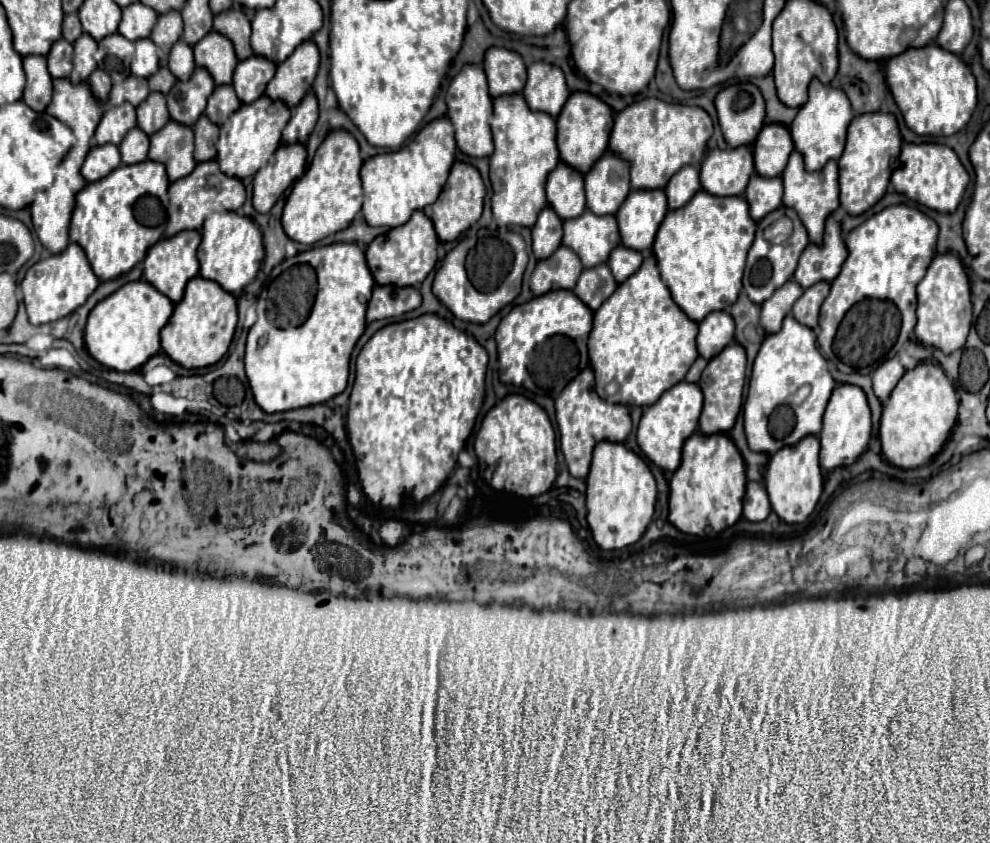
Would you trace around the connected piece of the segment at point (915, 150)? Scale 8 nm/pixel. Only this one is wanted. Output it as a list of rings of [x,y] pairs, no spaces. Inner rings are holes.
[[[935,142],[923,144],[903,144],[899,156],[899,168],[891,174],[891,184],[897,192],[909,196],[911,200],[939,210],[939,212],[955,212],[961,196],[967,188],[967,170],[959,162],[953,148]]]

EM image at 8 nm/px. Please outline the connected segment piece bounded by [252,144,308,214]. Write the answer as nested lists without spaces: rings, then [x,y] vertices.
[[[281,144],[275,154],[275,162],[263,166],[255,174],[252,204],[257,212],[269,212],[277,198],[292,186],[307,169],[307,150],[305,144]]]

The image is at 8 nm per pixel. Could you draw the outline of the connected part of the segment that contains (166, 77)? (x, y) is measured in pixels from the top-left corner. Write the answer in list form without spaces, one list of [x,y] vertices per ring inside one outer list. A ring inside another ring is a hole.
[[[159,68],[151,78],[149,78],[149,88],[155,92],[163,92],[167,94],[171,90],[171,86],[175,84],[175,76],[171,74],[169,68]]]

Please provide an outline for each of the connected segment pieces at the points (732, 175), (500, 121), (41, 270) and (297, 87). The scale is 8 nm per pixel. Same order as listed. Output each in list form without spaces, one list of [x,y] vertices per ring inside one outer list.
[[[739,146],[739,148],[713,148],[707,152],[701,168],[701,186],[703,190],[711,192],[713,196],[739,196],[745,192],[747,180],[753,174],[753,152],[749,146]]]
[[[523,94],[495,98],[491,118],[495,152],[491,154],[491,186],[493,186],[493,218],[505,226],[533,226],[537,214],[547,206],[543,184],[559,163],[556,143],[556,120],[545,112],[529,110]]]
[[[71,242],[63,252],[53,254],[47,260],[39,260],[27,270],[21,282],[21,292],[23,292],[23,302],[27,308],[29,322],[45,324],[45,322],[53,322],[75,312],[79,306],[85,304],[85,300],[91,296],[97,284],[99,284],[99,278],[91,270],[83,248]]]
[[[305,40],[285,62],[277,64],[277,72],[267,84],[265,94],[273,100],[283,100],[291,108],[311,90],[317,70],[319,48],[313,40]]]

